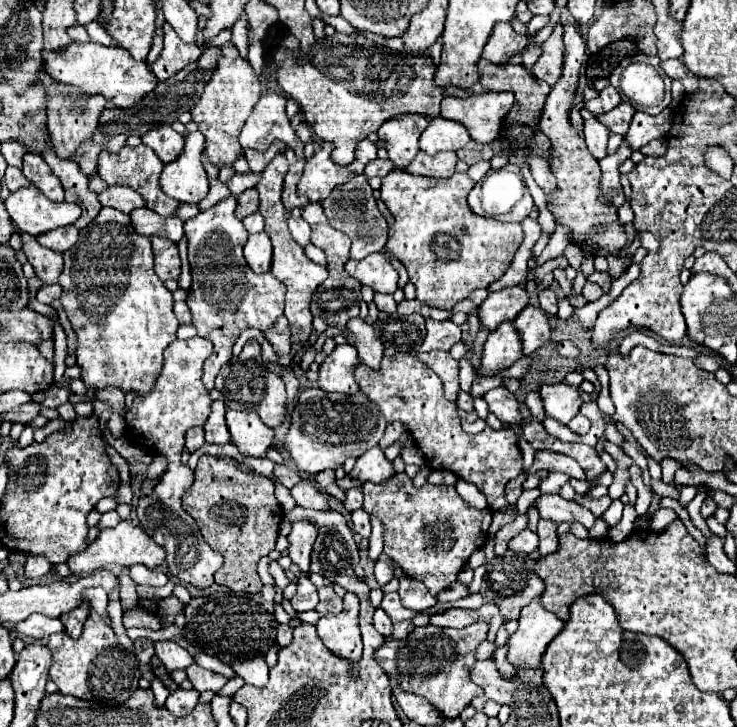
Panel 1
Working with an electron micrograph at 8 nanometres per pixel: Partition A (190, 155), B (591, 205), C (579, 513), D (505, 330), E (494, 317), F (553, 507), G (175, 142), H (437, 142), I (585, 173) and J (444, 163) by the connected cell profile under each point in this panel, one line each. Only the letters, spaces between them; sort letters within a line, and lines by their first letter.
A
B I
C F
D
E
G
H
J

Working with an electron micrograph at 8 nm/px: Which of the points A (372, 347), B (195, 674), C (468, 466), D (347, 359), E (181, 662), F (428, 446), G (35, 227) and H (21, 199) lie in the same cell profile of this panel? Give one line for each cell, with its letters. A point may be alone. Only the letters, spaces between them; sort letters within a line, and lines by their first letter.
A
B
C F
D
E
G H

